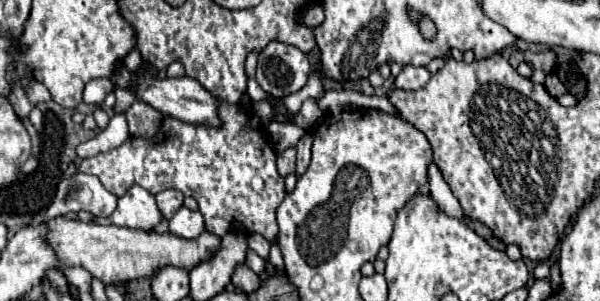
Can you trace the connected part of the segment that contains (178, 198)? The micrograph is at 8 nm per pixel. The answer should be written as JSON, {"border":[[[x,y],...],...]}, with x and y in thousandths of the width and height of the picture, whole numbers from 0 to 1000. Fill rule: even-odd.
{"border":[[[273,628],[260,648],[263,688],[267,688],[273,728],[283,728],[303,688],[303,661],[307,661],[307,648],[297,628]]]}

